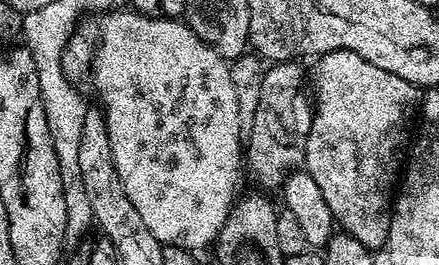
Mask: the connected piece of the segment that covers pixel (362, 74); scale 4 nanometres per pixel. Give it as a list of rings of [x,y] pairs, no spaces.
[[[348,50],[325,52],[317,57],[315,64],[318,65],[314,76],[312,72],[314,117],[308,134],[304,171],[320,186],[320,194],[324,194],[324,202],[328,202],[328,210],[332,210],[335,225],[341,231],[356,238],[365,248],[385,249],[392,197],[400,180],[400,161],[408,148],[406,131],[410,128],[410,119],[413,116],[415,119],[420,89],[412,82],[404,82],[404,78],[396,78],[396,74],[388,74],[388,70],[380,70],[380,66],[372,66],[372,62],[364,62],[360,54]]]

